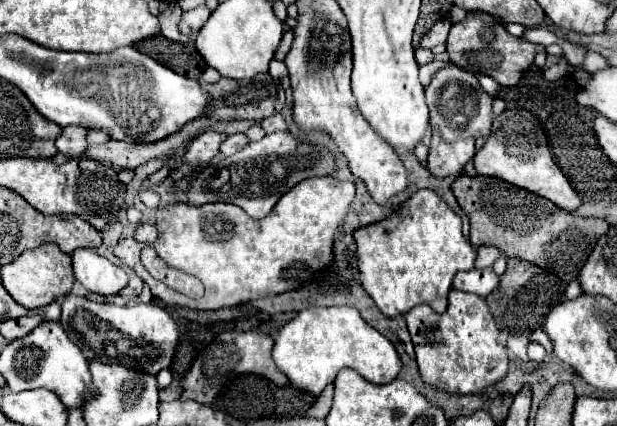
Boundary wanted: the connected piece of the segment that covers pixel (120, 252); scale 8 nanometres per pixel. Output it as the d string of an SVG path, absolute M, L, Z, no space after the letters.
M125 237L123 241L119 241L115 245L115 255L119 257L121 263L125 263L127 267L131 267L145 283L151 283L151 275L147 273L147 269L141 265L141 259L139 259L139 253L145 245L135 241L133 237Z

